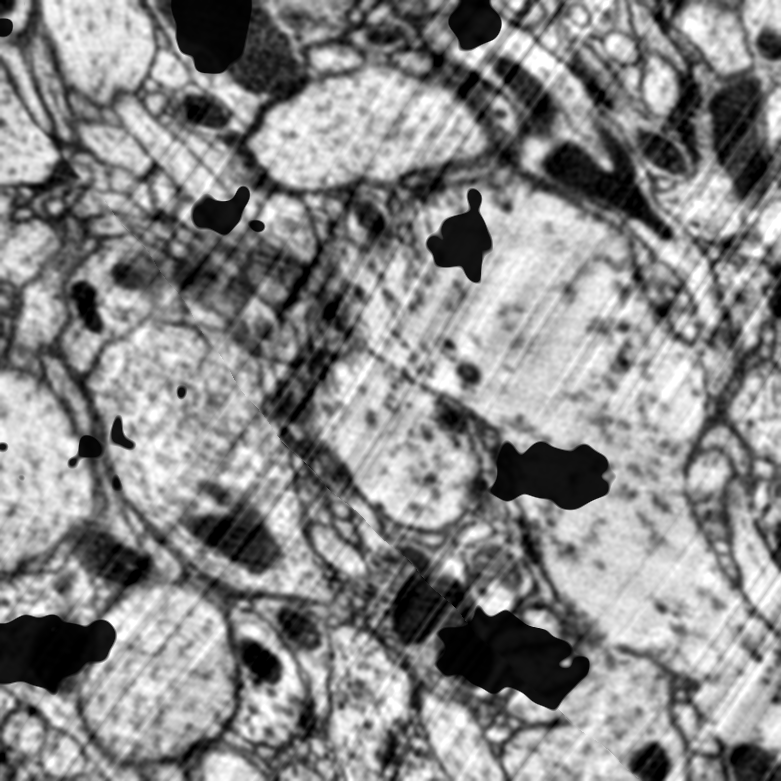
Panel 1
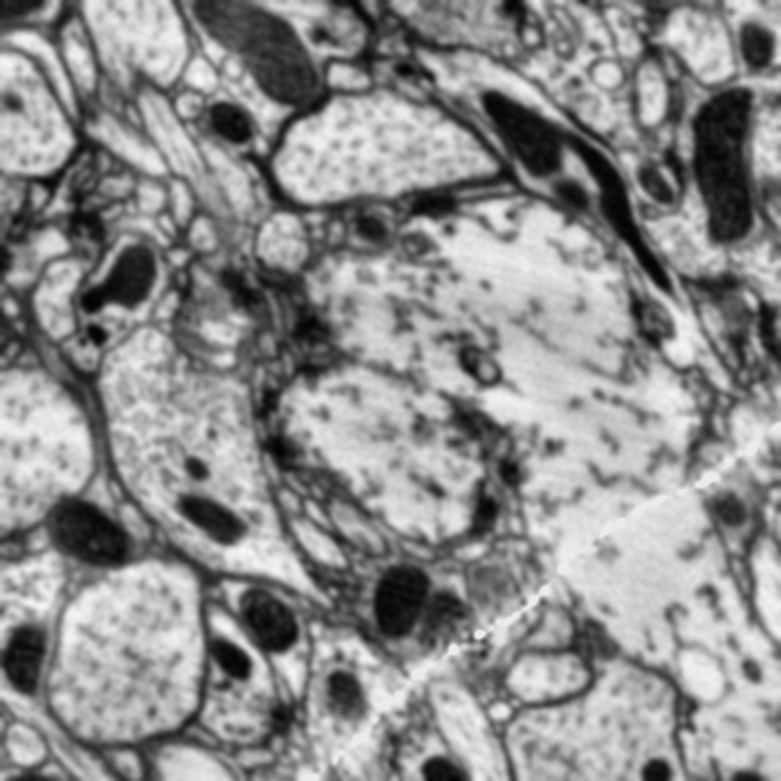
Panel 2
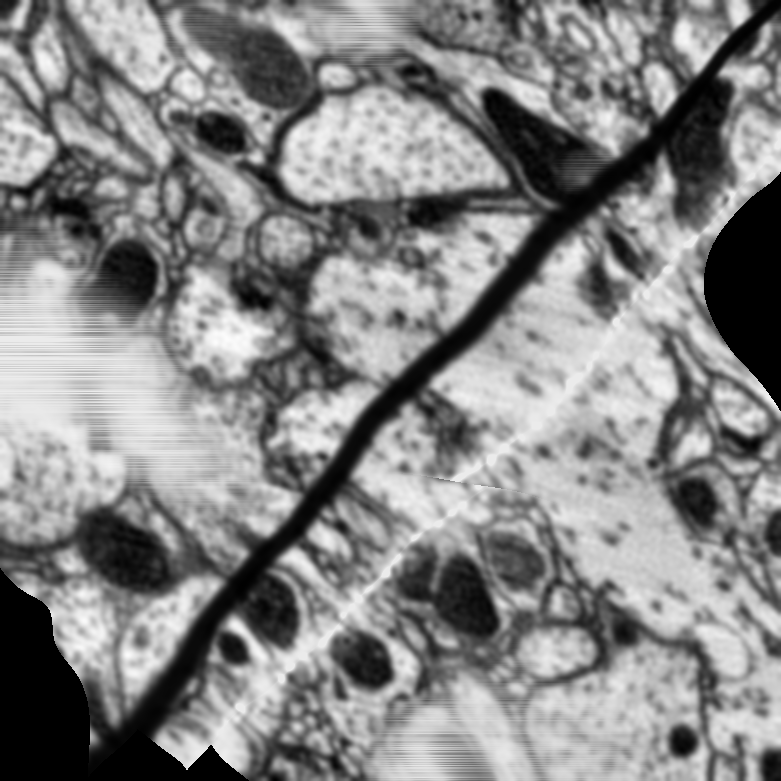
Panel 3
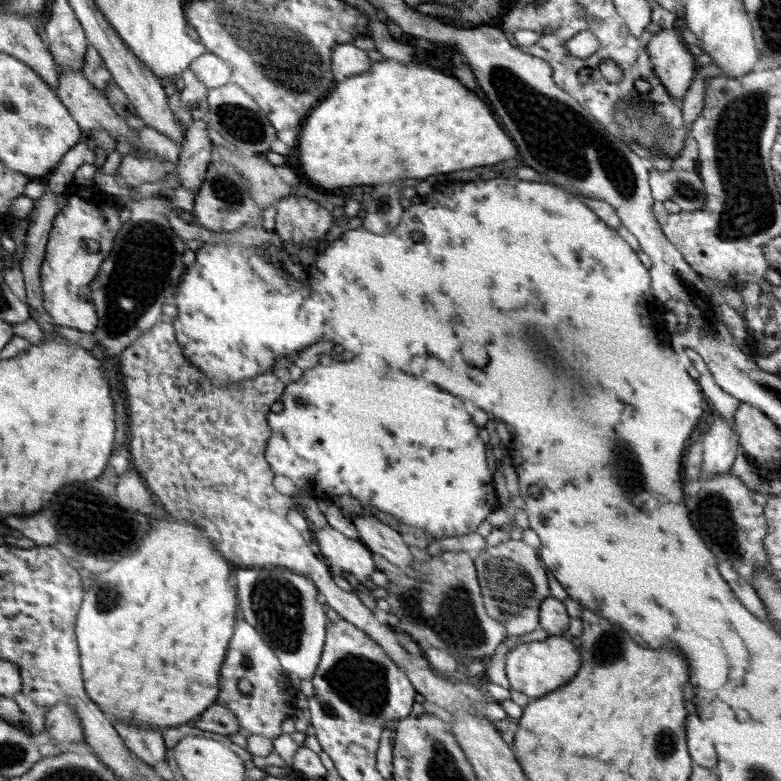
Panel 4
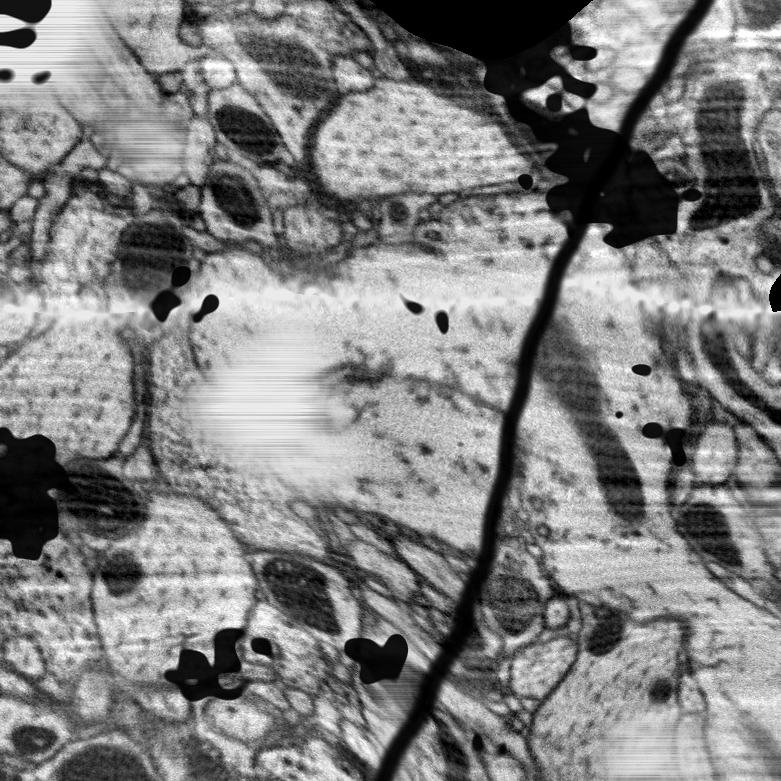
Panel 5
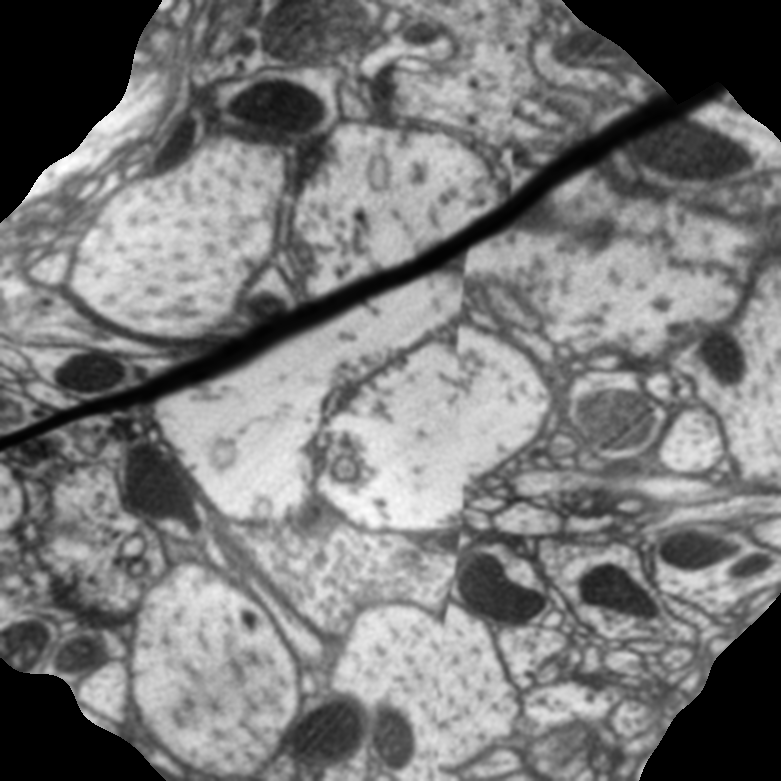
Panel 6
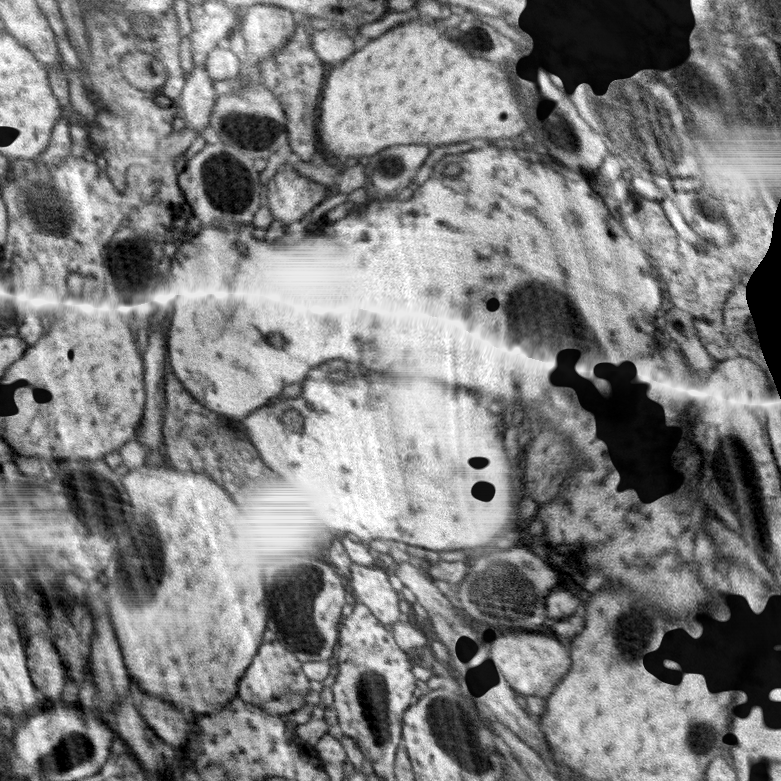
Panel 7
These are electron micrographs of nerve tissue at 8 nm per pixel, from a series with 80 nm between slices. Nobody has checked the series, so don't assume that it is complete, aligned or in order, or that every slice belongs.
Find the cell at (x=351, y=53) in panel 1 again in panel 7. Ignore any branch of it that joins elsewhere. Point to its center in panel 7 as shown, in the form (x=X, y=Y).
(x=336, y=47)

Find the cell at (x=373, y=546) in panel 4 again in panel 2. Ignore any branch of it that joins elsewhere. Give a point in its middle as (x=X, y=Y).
(x=351, y=523)

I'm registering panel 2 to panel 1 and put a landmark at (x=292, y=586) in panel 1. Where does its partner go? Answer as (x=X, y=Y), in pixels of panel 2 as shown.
(x=262, y=568)

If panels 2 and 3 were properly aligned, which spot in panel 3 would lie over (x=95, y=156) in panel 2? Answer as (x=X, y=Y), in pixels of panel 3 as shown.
(x=77, y=168)

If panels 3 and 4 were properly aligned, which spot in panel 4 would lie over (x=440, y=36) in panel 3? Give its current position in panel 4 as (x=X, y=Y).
(x=451, y=18)

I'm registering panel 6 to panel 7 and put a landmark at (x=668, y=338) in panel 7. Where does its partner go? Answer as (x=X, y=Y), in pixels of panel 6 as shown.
(x=523, y=149)

